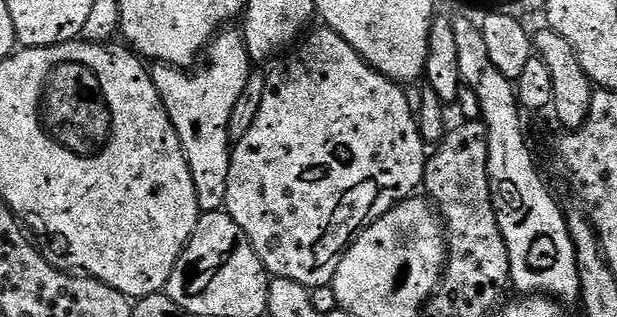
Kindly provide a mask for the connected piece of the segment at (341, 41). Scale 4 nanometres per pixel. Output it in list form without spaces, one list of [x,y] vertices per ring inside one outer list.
[[[329,27],[321,28],[318,30],[315,28],[293,52],[286,55],[291,57],[283,56],[277,62],[279,65],[268,73],[264,103],[260,103],[260,112],[256,115],[256,120],[252,122],[252,127],[248,127],[248,135],[244,135],[237,141],[230,154],[228,195],[224,206],[225,212],[229,213],[238,224],[240,231],[248,235],[256,255],[262,260],[262,266],[266,268],[271,278],[292,279],[296,283],[305,285],[311,291],[318,291],[321,285],[329,286],[333,282],[336,267],[340,267],[342,254],[350,248],[354,238],[367,225],[380,220],[392,206],[415,196],[423,188],[428,160],[428,145],[423,141],[418,129],[415,106],[413,104],[410,106],[410,101],[402,90],[405,88],[399,82],[385,77],[380,71],[371,67],[337,31]]]

